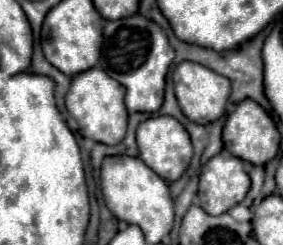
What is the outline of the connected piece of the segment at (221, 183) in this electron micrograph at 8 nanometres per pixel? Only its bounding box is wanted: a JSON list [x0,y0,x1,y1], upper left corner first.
[198,153,250,215]

